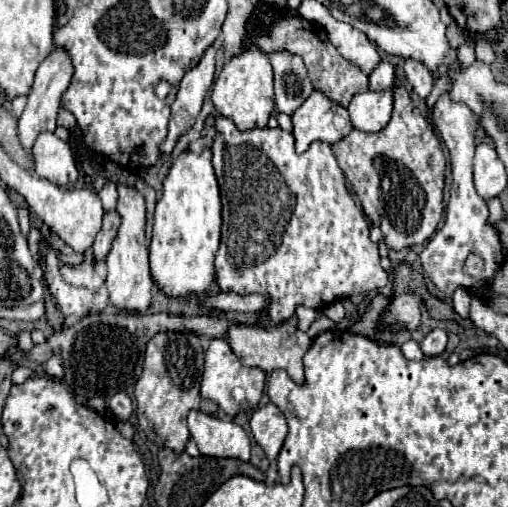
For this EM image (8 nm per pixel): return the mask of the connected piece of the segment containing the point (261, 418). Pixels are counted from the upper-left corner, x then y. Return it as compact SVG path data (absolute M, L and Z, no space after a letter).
M273 403L259 407L251 417L251 433L273 465L287 437L287 421L283 411Z

